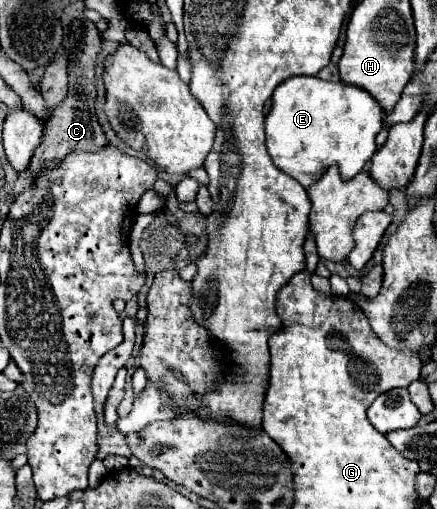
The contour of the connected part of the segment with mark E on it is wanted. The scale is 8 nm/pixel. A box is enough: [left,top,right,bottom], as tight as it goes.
[265,76,385,188]

